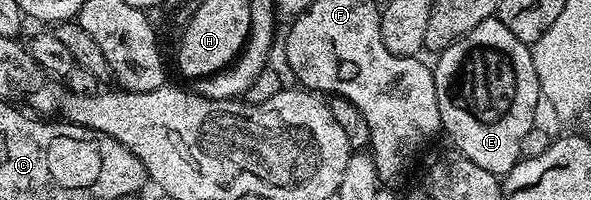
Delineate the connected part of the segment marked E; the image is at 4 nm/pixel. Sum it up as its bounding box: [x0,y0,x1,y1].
[432,18,542,178]

